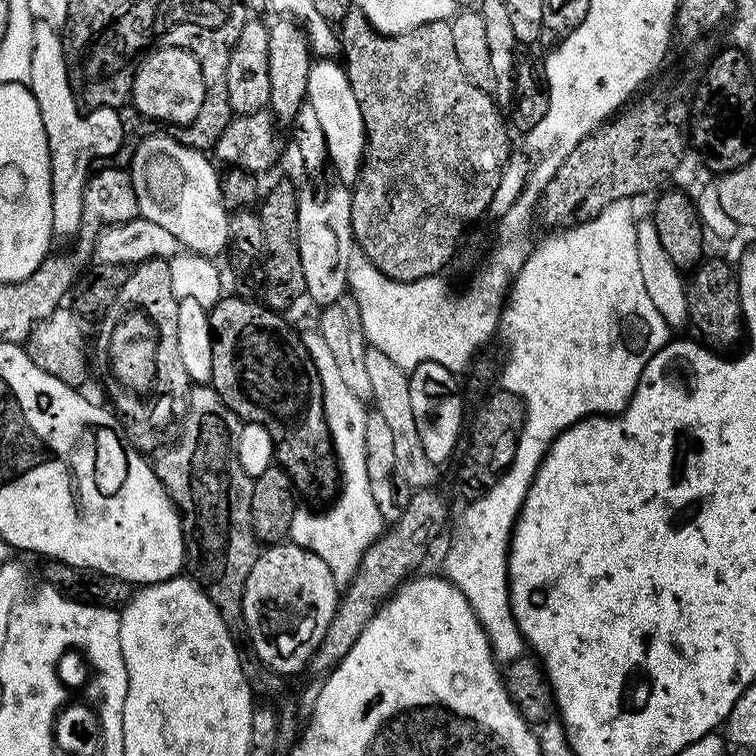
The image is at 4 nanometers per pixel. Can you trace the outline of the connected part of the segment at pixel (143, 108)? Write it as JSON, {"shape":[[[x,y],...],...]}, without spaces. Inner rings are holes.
{"shape":[[[164,47],[153,50],[144,56],[135,74],[131,105],[148,118],[187,126],[207,103],[204,78],[199,60],[186,49]]]}

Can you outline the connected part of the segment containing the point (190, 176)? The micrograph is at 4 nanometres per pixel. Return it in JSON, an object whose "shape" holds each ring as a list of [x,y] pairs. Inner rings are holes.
{"shape":[[[154,134],[135,148],[128,173],[138,200],[139,217],[170,230],[185,249],[216,258],[230,244],[230,214],[221,194],[221,175],[207,156],[201,149],[186,146],[175,135]]]}

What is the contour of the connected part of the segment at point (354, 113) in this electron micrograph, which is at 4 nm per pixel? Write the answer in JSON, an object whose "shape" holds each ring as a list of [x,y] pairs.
{"shape":[[[332,58],[317,59],[308,75],[307,101],[318,114],[328,148],[327,159],[331,167],[336,167],[336,172],[340,175],[339,183],[344,186],[355,185],[362,172],[368,139],[364,133],[362,110],[358,106],[358,98],[354,98],[345,65],[340,62],[335,64]]]}

